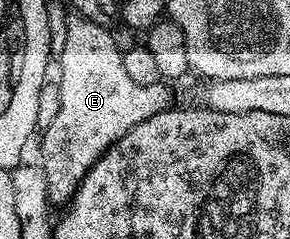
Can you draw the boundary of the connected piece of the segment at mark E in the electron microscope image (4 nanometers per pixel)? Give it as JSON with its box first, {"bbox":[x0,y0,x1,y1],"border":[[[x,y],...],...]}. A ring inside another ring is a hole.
{"bbox":[39,16,173,204],"border":[[[80,16],[70,17],[67,28],[67,44],[59,55],[61,62],[61,78],[56,79],[59,88],[59,112],[55,120],[47,124],[40,131],[41,134],[41,158],[39,165],[46,174],[46,190],[50,203],[68,204],[73,200],[73,193],[79,188],[83,176],[94,164],[105,155],[110,148],[135,124],[143,124],[151,116],[170,109],[173,94],[168,90],[164,81],[155,84],[135,84],[127,71],[123,69],[123,50],[117,47],[113,39],[114,31],[108,26],[91,24],[91,20]]]}

